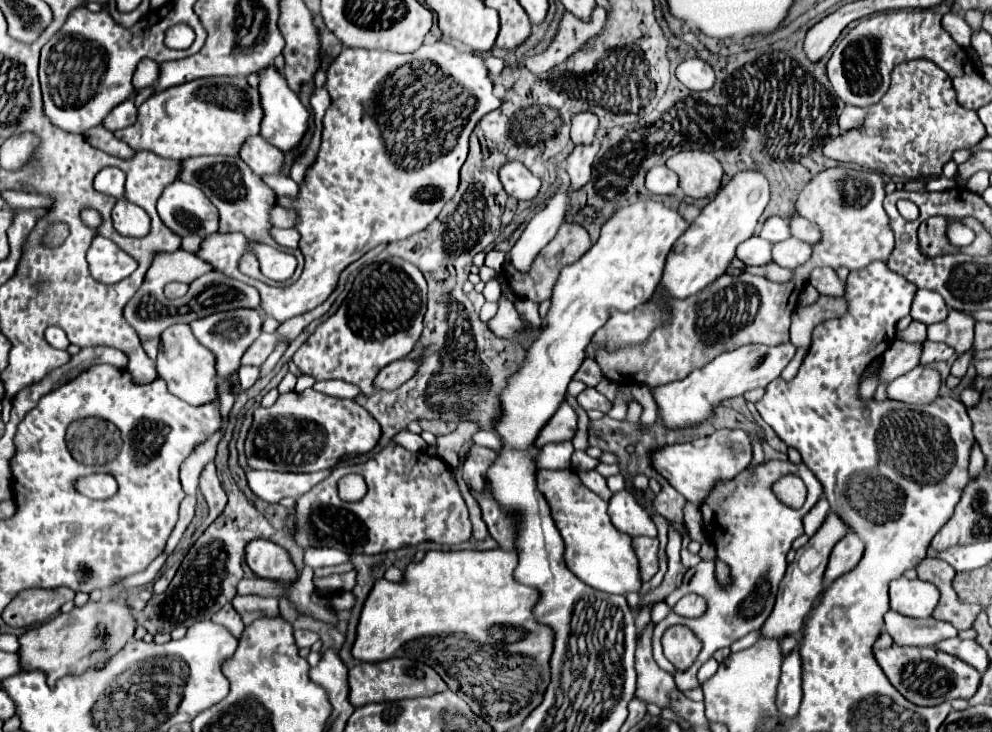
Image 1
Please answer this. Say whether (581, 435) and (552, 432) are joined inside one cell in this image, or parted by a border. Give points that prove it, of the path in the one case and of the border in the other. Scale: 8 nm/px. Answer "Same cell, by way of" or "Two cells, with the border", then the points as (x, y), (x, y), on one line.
Two cells, with the border (566, 401), (571, 406), (573, 406), (573, 408), (575, 408), (575, 411), (578, 415), (578, 426), (576, 427), (576, 434), (574, 435), (571, 441)

